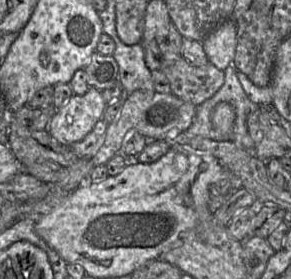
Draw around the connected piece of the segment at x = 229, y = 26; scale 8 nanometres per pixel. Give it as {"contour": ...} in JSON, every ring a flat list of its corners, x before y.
{"contour":[[232,18,224,20,202,41,209,62,222,71,233,64,236,45,237,26]]}

